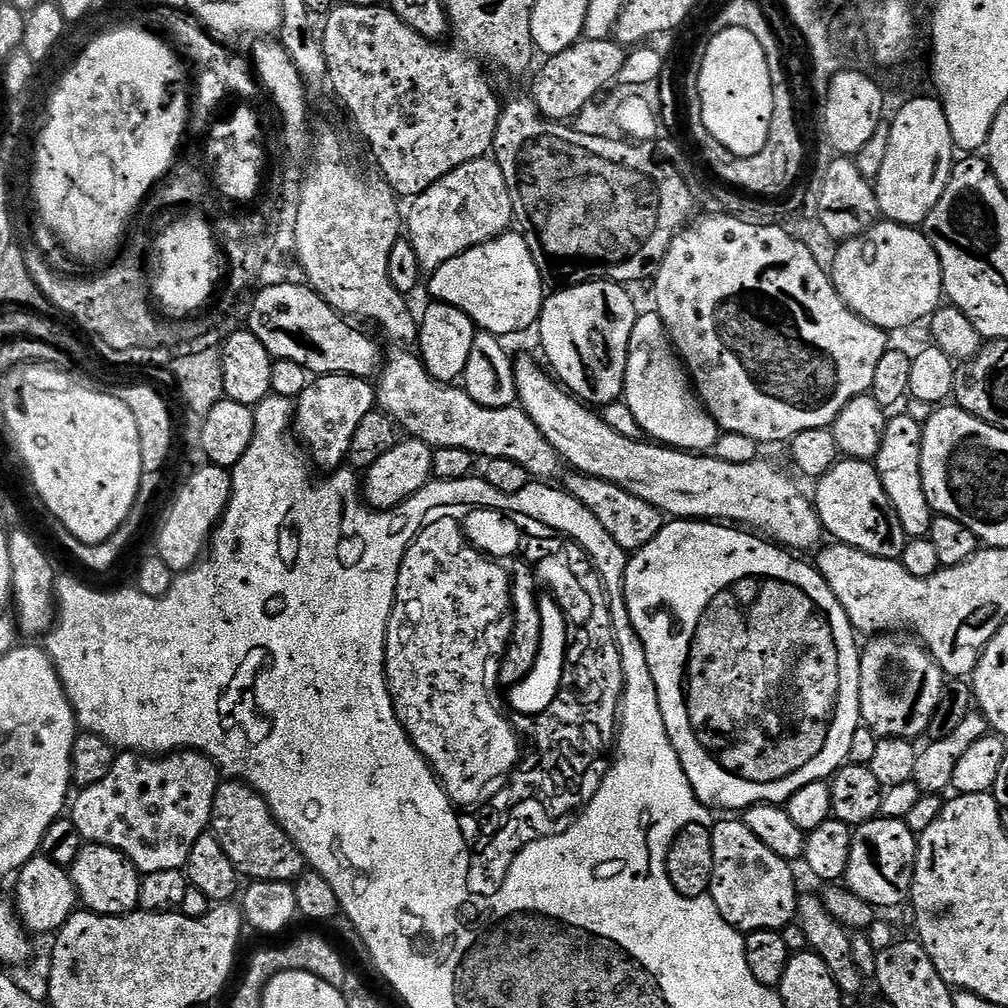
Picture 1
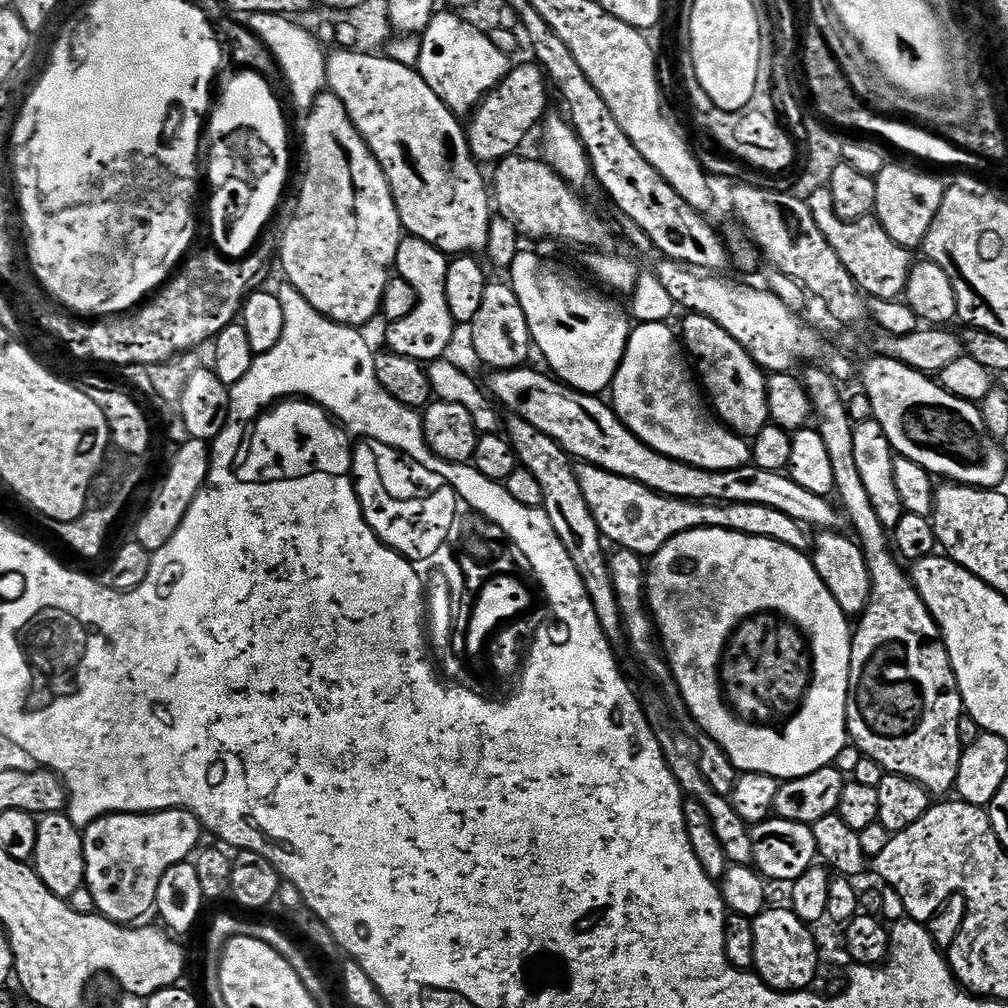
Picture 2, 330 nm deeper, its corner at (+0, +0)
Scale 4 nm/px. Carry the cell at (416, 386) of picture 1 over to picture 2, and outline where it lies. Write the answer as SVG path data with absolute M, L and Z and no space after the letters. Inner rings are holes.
M581 462L576 464L576 473L578 486L582 486L586 506L590 506L594 522L598 522L600 535L609 545L616 544L612 546L625 548L645 558L655 556L658 550L662 550L662 546L666 546L666 542L670 542L670 538L701 530L723 530L754 538L770 538L802 553L807 553L810 548L810 536L808 540L809 533L805 525L770 506L697 502L663 496L630 478L619 477L596 465Z

